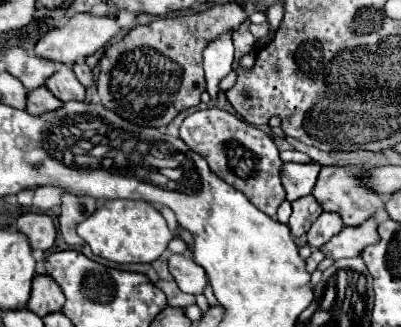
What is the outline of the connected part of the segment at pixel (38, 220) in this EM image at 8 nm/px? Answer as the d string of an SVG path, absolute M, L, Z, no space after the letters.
M34 212L22 214L16 222L16 228L18 228L18 232L22 232L28 238L32 250L46 252L52 248L52 244L56 240L54 222L46 214L34 214Z

